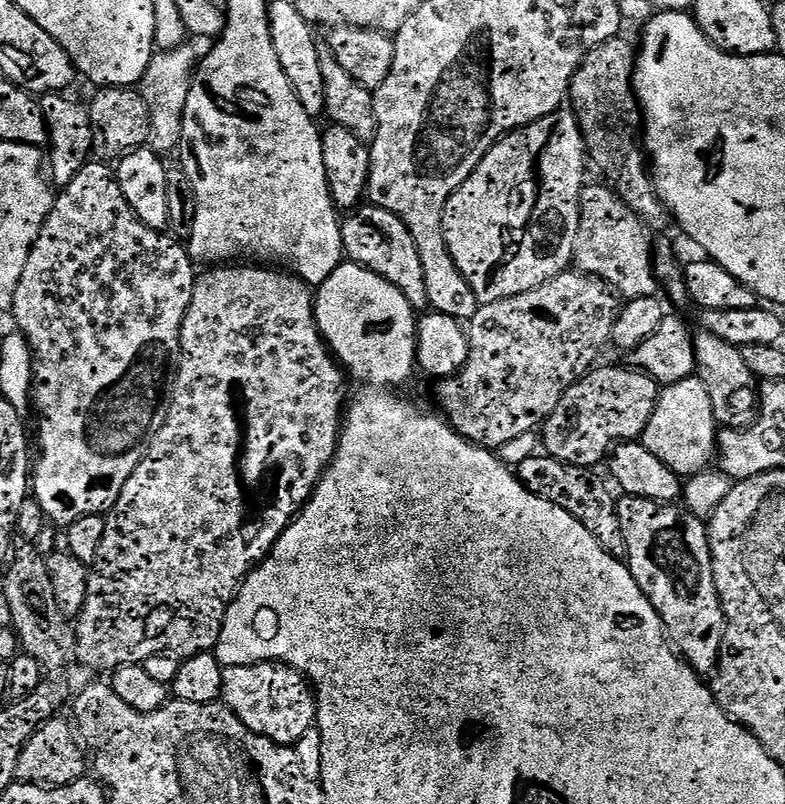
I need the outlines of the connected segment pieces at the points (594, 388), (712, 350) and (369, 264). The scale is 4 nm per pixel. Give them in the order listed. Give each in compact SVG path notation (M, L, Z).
M597 366L587 376L580 377L577 384L572 384L562 396L562 402L554 408L554 414L550 414L542 425L543 451L547 455L563 464L592 470L621 442L636 442L643 437L662 388L645 372L623 367Z
M711 330L696 332L692 338L696 371L694 376L701 380L709 391L713 402L713 414L717 425L728 430L744 430L758 420L758 381L746 366L740 349L736 345L715 336Z
M364 206L353 211L349 216L352 217L349 220L345 219L340 225L345 257L351 263L361 264L374 274L386 278L395 288L402 290L406 302L410 302L412 309L427 309L430 303L426 288L426 274L422 272L422 258L418 258L418 246L410 230L406 230L406 226L400 219L385 208Z

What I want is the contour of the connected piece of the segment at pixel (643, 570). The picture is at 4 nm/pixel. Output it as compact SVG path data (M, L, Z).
M640 550L638 554L640 554L640 564L634 577L636 585L662 618L669 640L701 676L715 673L719 667L720 654L712 654L712 652L720 652L716 646L724 646L727 639L727 620L717 596L717 588L710 582L704 582L699 598L688 602L682 596L677 596L666 574L660 568L652 566L654 561L648 556L648 550Z

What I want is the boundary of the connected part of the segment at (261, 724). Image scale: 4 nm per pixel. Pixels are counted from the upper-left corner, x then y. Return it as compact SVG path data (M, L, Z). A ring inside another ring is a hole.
M269 662L267 664L246 664L242 668L235 669L236 684L242 691L237 696L227 697L227 707L232 713L248 727L251 732L256 732L260 736L270 738L276 744L286 744L289 746L299 745L299 740L308 731L317 727L316 711L318 709L318 696L313 685L303 672L293 668L290 664L277 664Z

